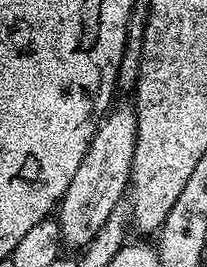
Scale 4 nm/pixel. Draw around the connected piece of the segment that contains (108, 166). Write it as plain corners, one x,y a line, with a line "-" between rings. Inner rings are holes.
113,106
108,114
101,119
96,127
94,137
86,149
86,157
82,157
82,165
74,172
74,177
70,181
70,189
58,204
58,222
60,224
60,241
65,248
77,247
83,249
88,246
88,242
102,229
102,224
106,217
114,210
114,205
118,205
120,199
125,198
130,187
132,177
132,161
134,159
134,145
136,144
136,109
135,106
128,107

